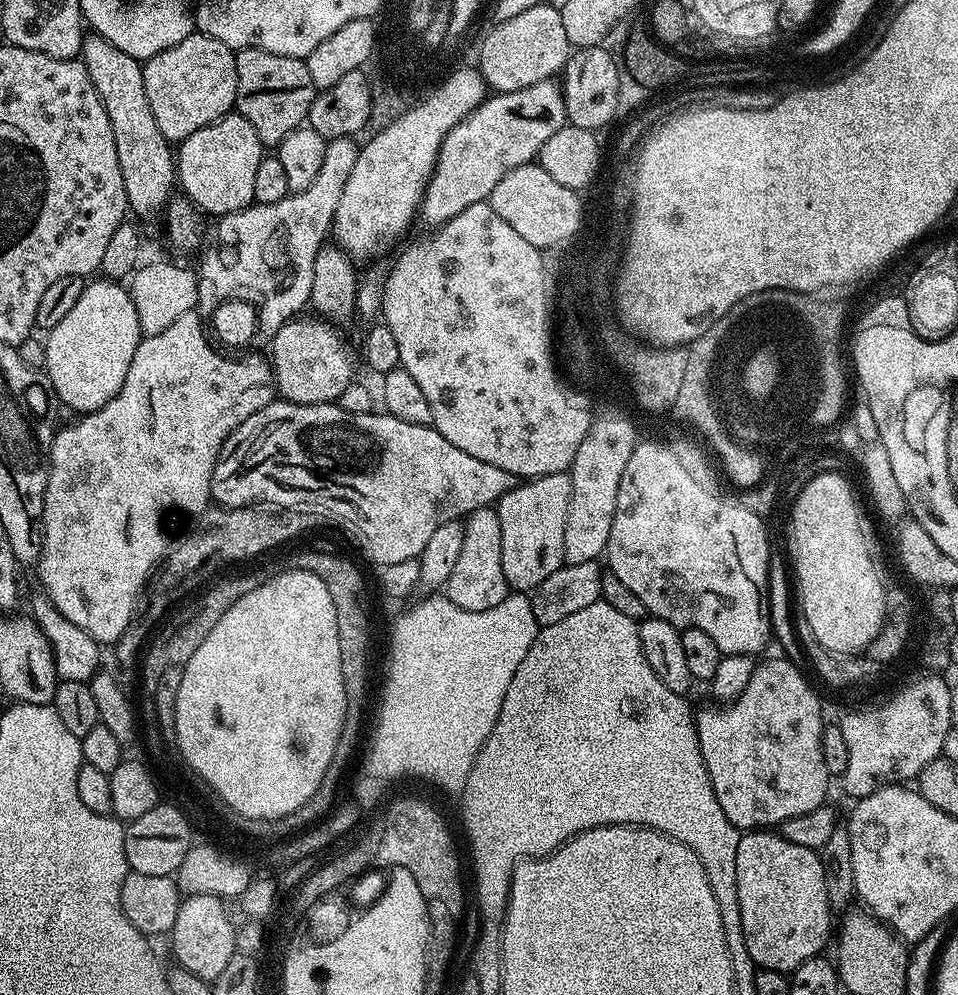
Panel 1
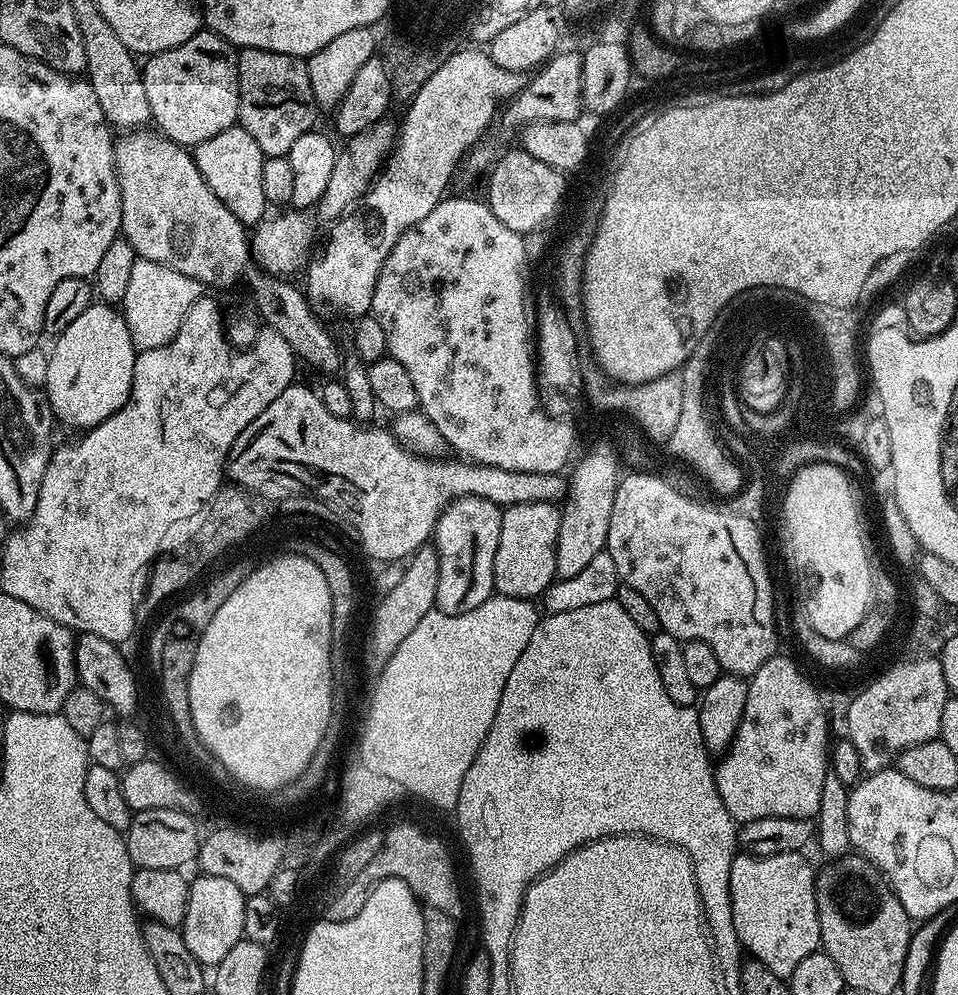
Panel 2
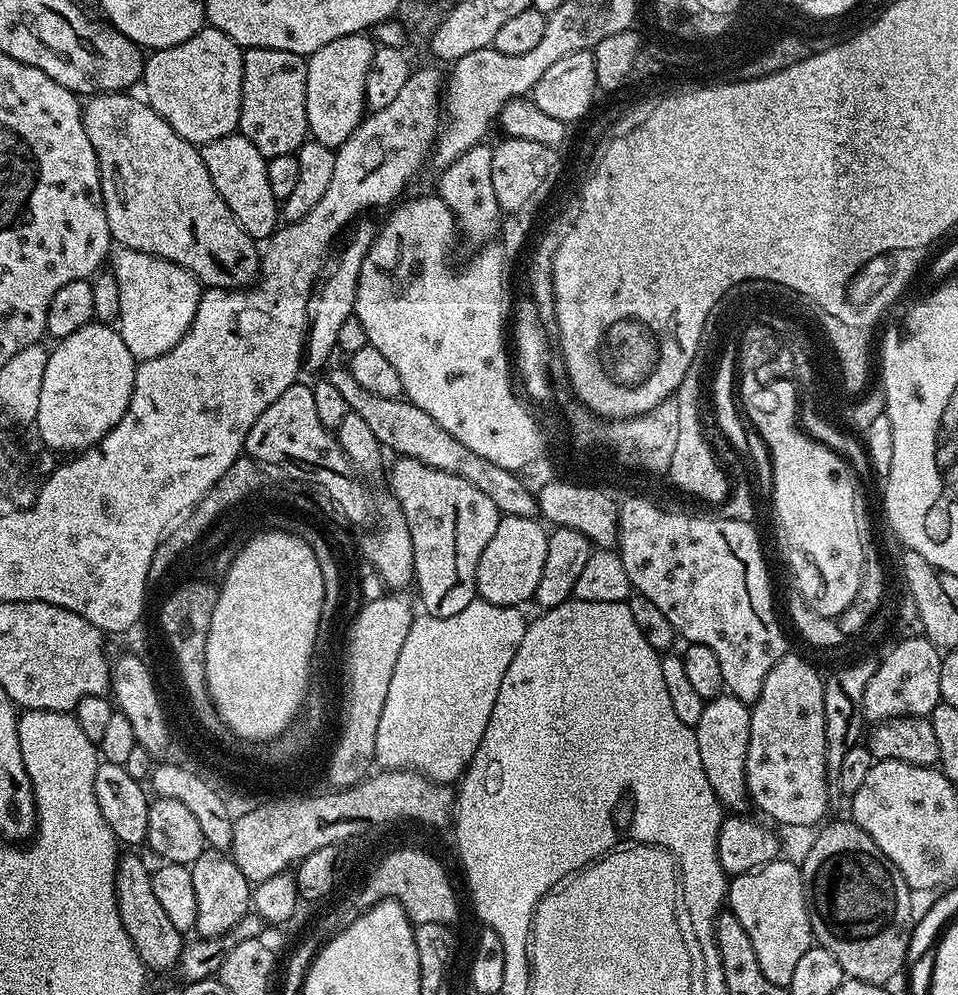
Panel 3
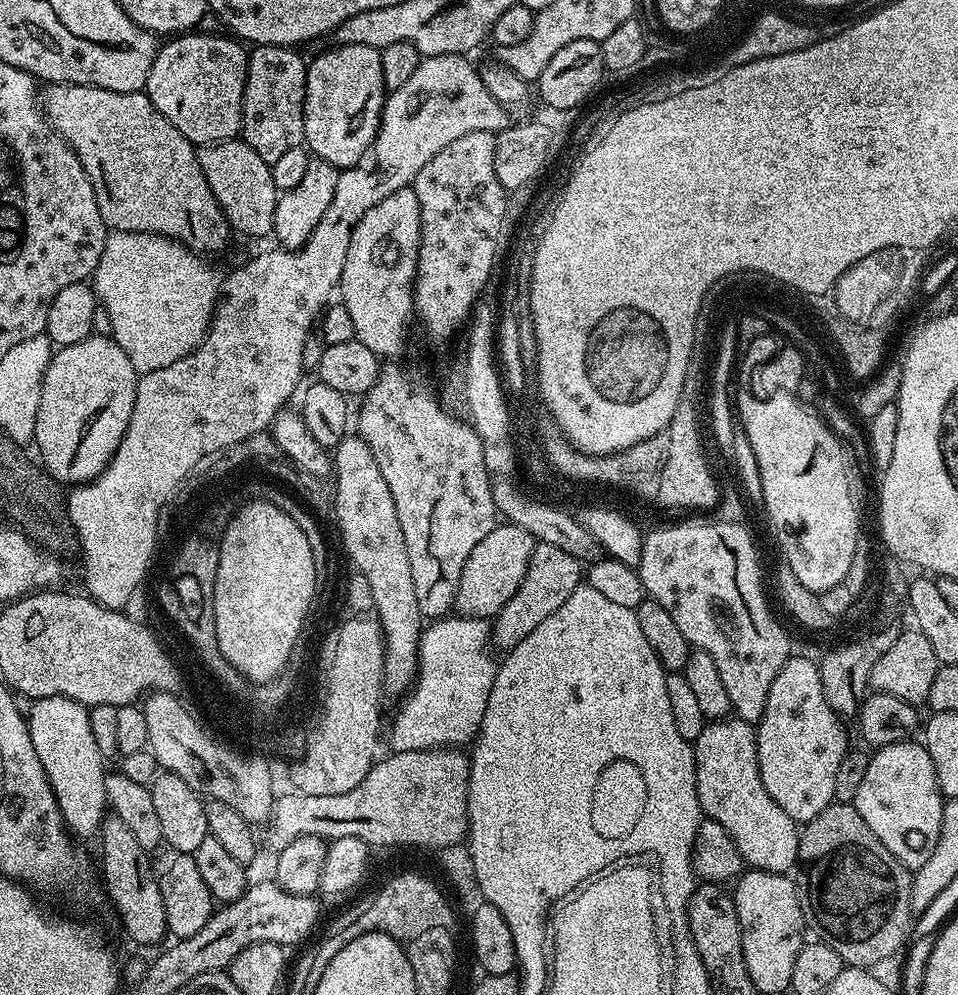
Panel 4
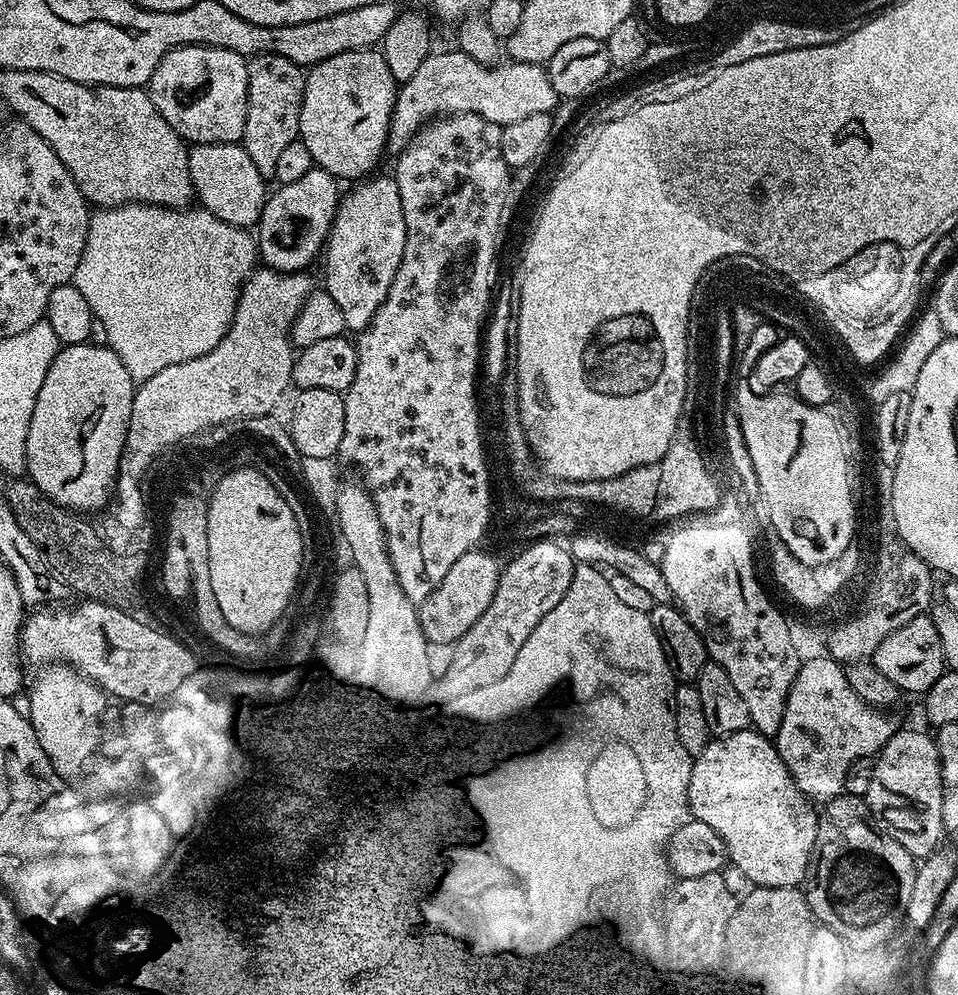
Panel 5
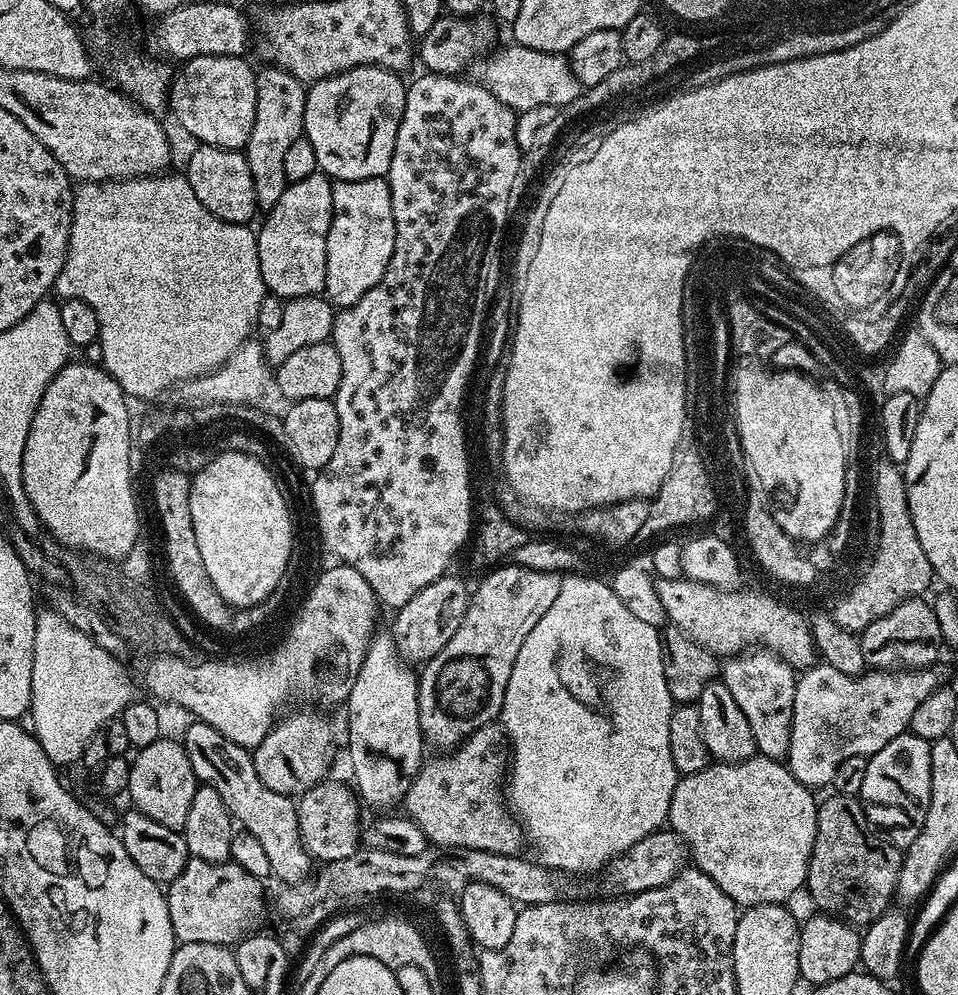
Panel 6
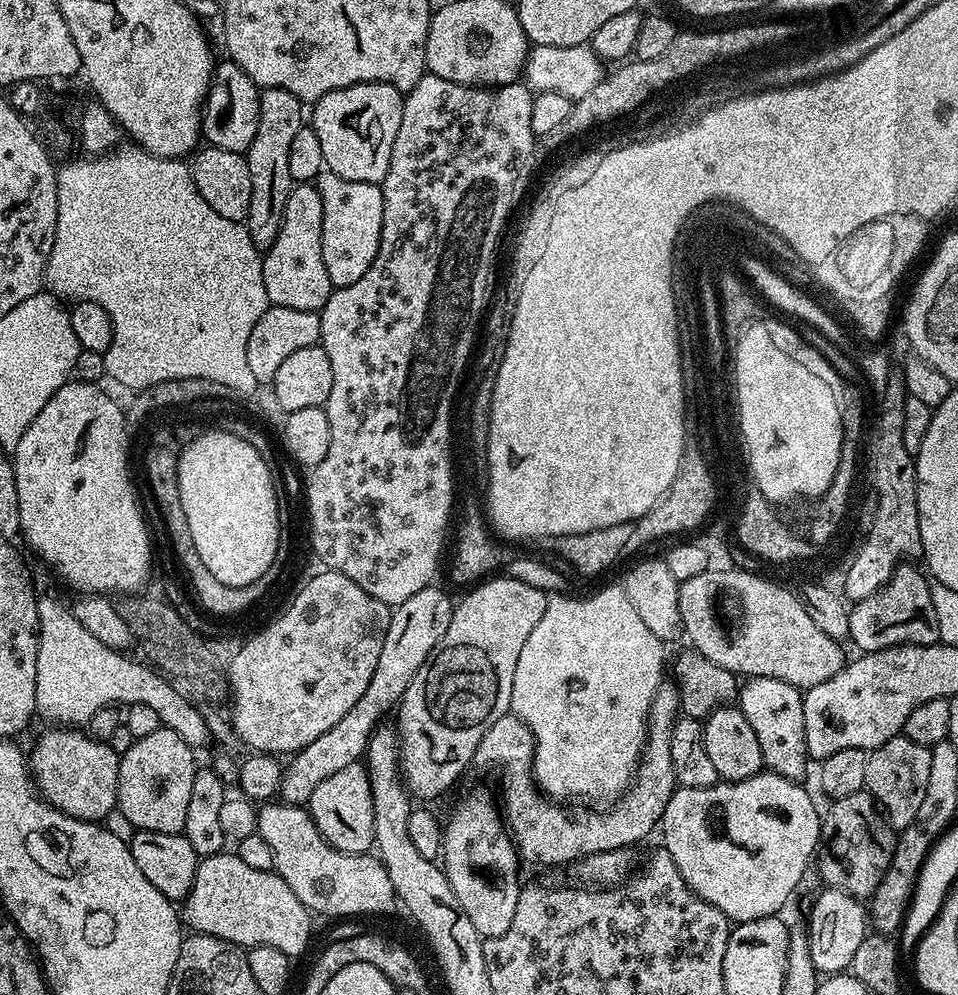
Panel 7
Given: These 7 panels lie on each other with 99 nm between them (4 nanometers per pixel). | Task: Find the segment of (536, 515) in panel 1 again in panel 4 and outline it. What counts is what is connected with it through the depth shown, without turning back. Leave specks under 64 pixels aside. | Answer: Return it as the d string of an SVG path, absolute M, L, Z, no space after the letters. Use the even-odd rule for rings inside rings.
M507 522L497 523L495 528L470 550L470 558L466 558L466 566L462 570L462 578L458 582L458 594L454 605L455 611L462 616L478 616L494 618L514 598L518 586L528 573L528 563L532 551L536 549L537 540L522 526Z

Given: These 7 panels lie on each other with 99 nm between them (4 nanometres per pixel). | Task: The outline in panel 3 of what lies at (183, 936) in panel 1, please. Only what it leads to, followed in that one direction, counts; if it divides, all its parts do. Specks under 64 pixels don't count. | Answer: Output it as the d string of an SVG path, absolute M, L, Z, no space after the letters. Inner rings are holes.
M205 850L198 854L190 867L194 878L194 895L198 897L195 931L204 938L229 935L235 924L250 912L253 885L224 850Z

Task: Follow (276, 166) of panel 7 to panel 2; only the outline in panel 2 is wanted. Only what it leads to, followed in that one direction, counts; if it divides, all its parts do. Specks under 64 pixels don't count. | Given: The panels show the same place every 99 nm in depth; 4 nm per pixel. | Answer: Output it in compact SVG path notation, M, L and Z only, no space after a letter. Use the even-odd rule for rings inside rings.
M241 48L236 58L236 65L240 87L239 127L244 128L246 134L254 138L254 142L258 142L258 150L262 150L265 157L287 156L290 146L294 146L297 138L302 138L302 134L311 132L317 127L318 105L314 98L314 90L310 86L307 59L290 54L278 54L274 50Z

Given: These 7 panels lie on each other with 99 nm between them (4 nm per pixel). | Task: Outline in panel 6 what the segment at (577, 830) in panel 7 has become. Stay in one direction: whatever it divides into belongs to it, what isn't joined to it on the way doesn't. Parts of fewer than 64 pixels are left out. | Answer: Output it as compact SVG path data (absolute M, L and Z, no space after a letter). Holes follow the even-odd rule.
M493 722L474 730L467 740L451 749L447 754L425 759L420 766L420 773L414 778L410 790L404 796L402 808L412 817L422 832L426 834L429 845L445 850L469 848L486 850L490 854L521 855L526 848L526 837L521 821L513 816L502 791L502 781L510 767L510 745L503 727Z

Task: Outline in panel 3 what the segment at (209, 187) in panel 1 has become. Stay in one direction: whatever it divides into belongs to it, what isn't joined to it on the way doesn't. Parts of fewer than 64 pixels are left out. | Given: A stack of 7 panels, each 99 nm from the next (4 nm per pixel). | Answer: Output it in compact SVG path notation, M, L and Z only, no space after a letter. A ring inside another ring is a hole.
M233 134L223 136L200 148L202 162L206 162L206 170L210 170L210 178L214 182L214 190L222 194L222 202L230 206L230 214L238 218L242 230L250 234L257 242L267 241L278 227L278 202L274 198L274 190L270 190L268 177L268 160L245 136Z

